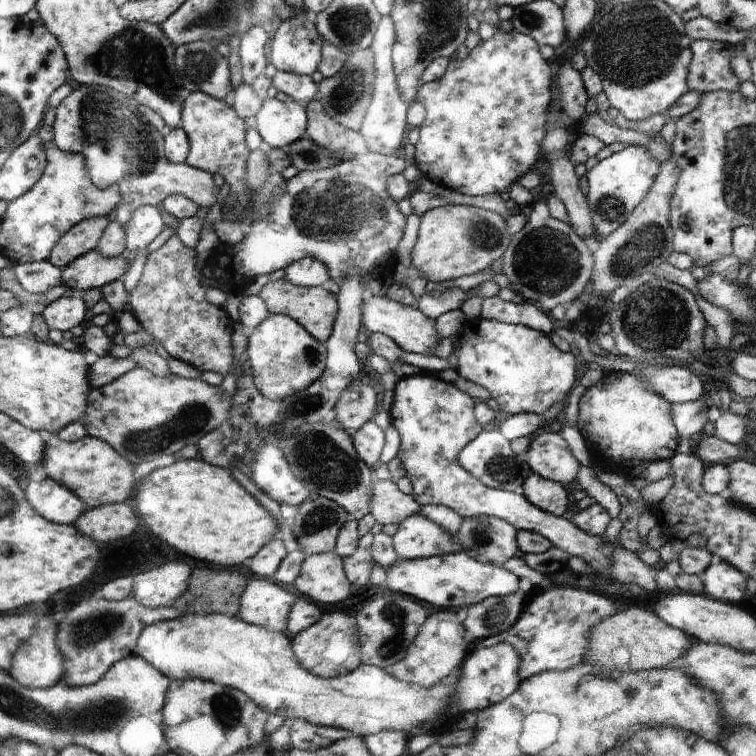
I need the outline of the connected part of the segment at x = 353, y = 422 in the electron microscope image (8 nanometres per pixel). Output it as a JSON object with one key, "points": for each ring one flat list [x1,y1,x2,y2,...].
{"points":[[358,378,354,379,349,388,338,398,334,410,336,422,346,432,356,433,377,413,377,408,380,406,377,396,370,385,364,384]]}

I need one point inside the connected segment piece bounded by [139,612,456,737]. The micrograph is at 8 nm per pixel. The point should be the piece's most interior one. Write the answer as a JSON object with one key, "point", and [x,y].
{"point":[261,663]}

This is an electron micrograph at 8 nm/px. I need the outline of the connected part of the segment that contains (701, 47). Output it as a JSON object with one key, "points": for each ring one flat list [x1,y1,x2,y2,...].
{"points":[[709,40,692,42,692,64,686,80,688,90,710,92,739,90,740,80,730,68,730,60,736,56,737,45]]}

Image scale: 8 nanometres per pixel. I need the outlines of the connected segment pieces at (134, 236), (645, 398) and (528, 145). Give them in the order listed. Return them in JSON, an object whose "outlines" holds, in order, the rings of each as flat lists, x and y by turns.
{"outlines":[[[142,206,129,216,128,251,146,250,167,227,156,206]],[[605,372,598,386,587,390,580,401,578,427,591,446,596,446,602,458,610,460,611,468,622,462,638,462,638,464,652,464,658,460,669,460,677,453,680,436,674,422,670,418,670,403,660,398,656,392,650,390,650,384,635,372]],[[498,30,490,40,481,40,464,60,450,59,446,74,440,80,422,81,418,89,417,101,424,106,425,116,419,126,414,163,421,177,435,187,442,186,474,197,507,191,540,158,546,112,552,100,550,86,552,70,542,58,540,46,534,38,517,30,508,34]]]}

